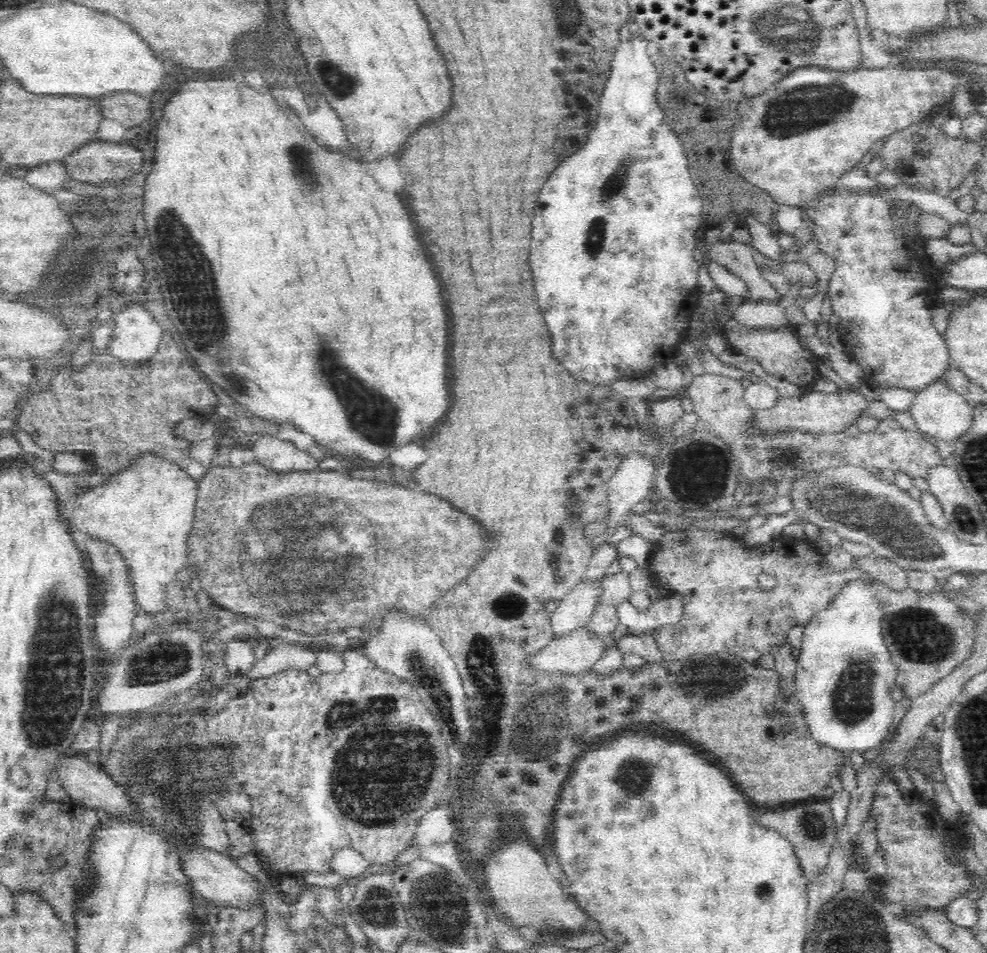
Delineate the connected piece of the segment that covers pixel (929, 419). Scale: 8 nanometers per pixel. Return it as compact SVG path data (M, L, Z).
M938 380L917 391L909 406L910 416L920 433L926 436L953 442L971 425L971 407L966 399Z

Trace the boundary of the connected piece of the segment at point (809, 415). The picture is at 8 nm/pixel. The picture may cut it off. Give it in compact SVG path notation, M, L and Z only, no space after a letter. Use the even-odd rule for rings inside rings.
M806 387L798 396L779 396L769 407L751 409L749 428L755 430L757 436L776 436L780 432L790 430L809 433L833 433L844 431L848 426L856 424L862 412L868 407L868 399L856 390L839 390L837 392L817 392Z

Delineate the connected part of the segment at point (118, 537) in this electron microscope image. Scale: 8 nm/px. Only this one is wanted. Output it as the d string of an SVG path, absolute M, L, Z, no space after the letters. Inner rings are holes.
M152 451L140 453L130 464L114 472L114 475L108 475L102 484L78 497L74 510L69 511L62 506L63 518L69 522L70 531L92 533L114 544L126 558L139 611L147 616L165 614L168 610L163 588L172 582L179 583L181 573L185 570L185 559L188 556L186 540L194 522L198 484L188 474L187 468L180 467L174 459Z

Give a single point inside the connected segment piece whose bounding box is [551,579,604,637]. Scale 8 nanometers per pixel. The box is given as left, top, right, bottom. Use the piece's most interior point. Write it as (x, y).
(576, 609)

